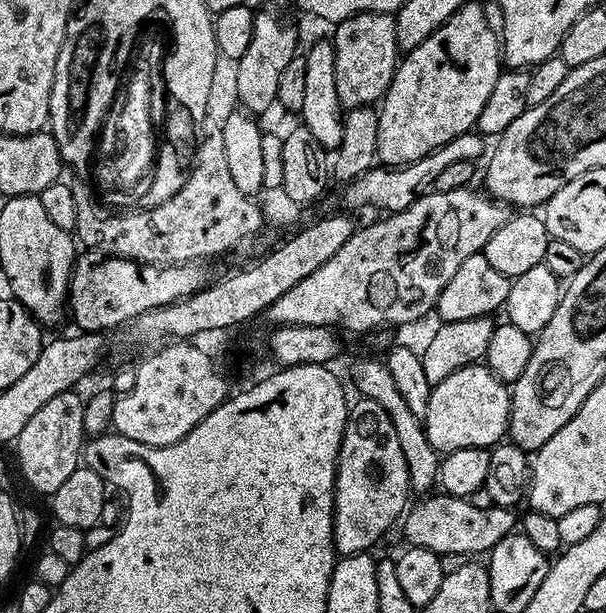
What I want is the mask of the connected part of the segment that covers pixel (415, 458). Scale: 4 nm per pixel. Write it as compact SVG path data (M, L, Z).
M356 360L352 364L352 384L360 391L359 395L366 400L378 402L386 414L390 414L390 422L394 422L394 430L398 434L398 443L402 445L402 458L406 458L408 467L408 487L413 493L428 494L437 487L440 475L441 453L436 451L424 433L421 417L410 411L410 406L398 394L398 386L390 375L387 363L380 360Z

